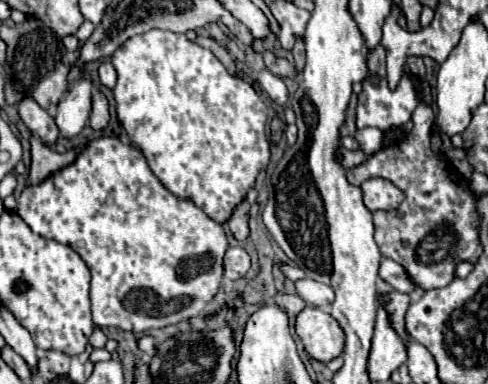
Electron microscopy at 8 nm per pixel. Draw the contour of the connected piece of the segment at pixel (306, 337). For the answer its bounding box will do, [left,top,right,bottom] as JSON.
[296,307,344,363]

